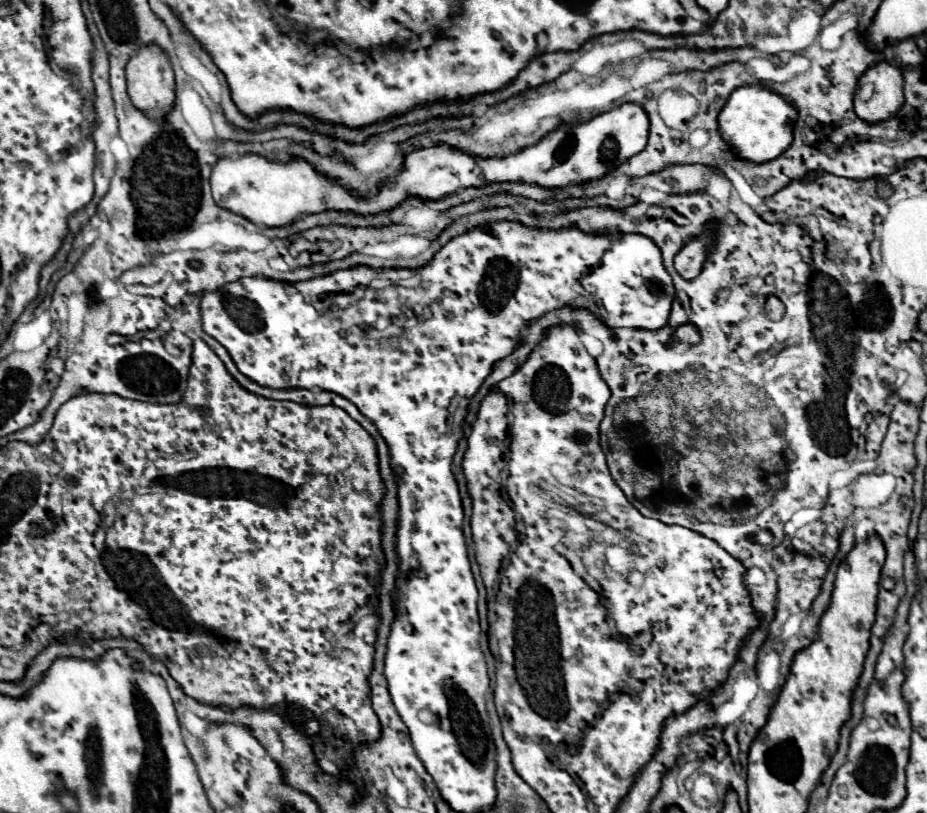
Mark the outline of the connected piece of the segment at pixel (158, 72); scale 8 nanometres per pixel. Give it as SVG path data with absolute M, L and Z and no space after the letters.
M142 47L126 65L128 97L136 109L148 113L148 117L164 117L174 105L174 73L166 55L158 47Z

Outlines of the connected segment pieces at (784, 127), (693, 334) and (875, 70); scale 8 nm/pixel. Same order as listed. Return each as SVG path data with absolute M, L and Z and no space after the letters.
M746 85L738 87L726 101L724 109L718 115L718 129L722 141L730 145L736 157L752 163L764 163L780 157L780 153L784 153L784 149L788 149L788 145L792 143L792 129L796 117L794 113L796 109L780 95L768 91L766 87Z
M682 325L676 329L676 333L672 335L672 343L698 343L700 337L698 337L698 331L694 325Z
M880 63L862 75L860 87L866 83L874 85L874 95L868 101L854 97L856 115L868 125L876 125L880 121L888 121L888 117L898 115L904 105L904 79L900 69Z

